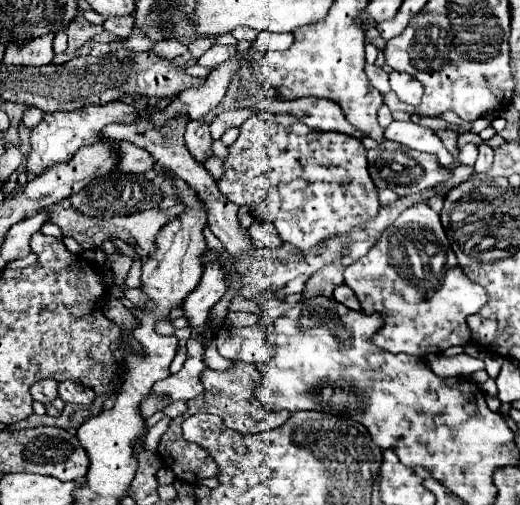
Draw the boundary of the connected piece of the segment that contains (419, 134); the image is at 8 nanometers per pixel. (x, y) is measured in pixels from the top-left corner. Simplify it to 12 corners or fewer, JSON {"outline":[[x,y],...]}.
{"outline":[[391,122],[385,138],[453,164],[441,138],[415,122]]}

